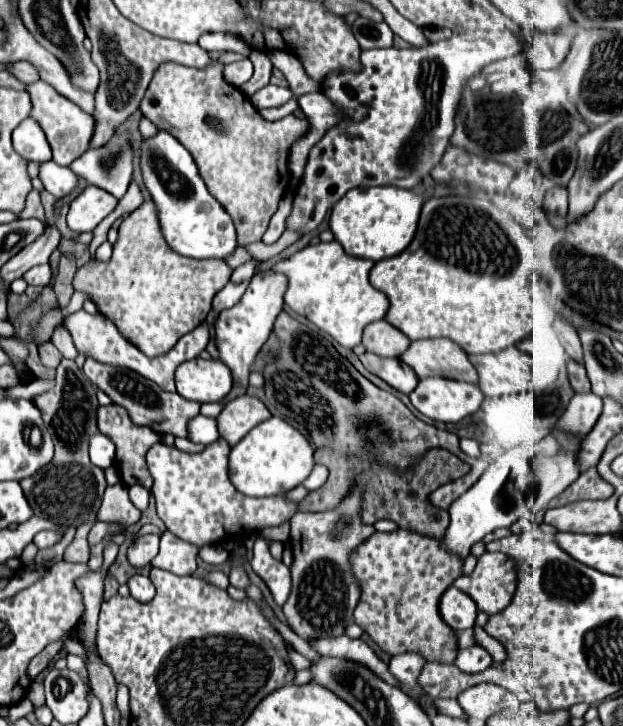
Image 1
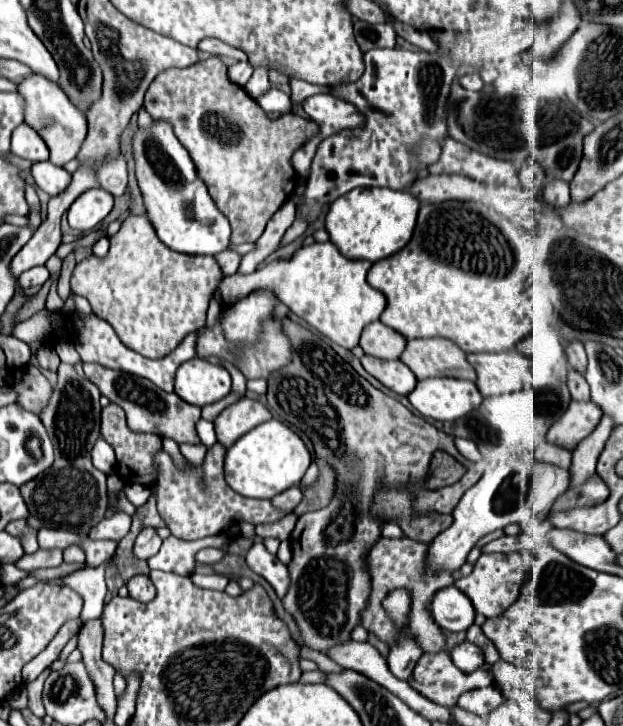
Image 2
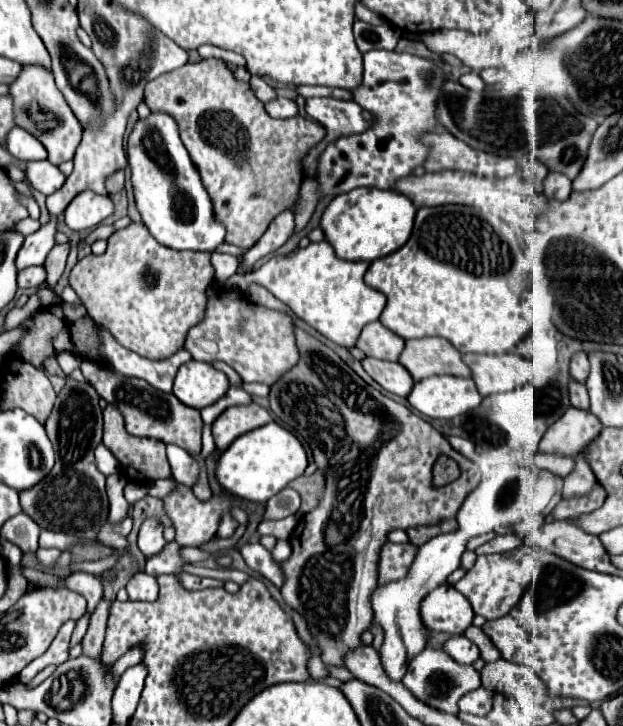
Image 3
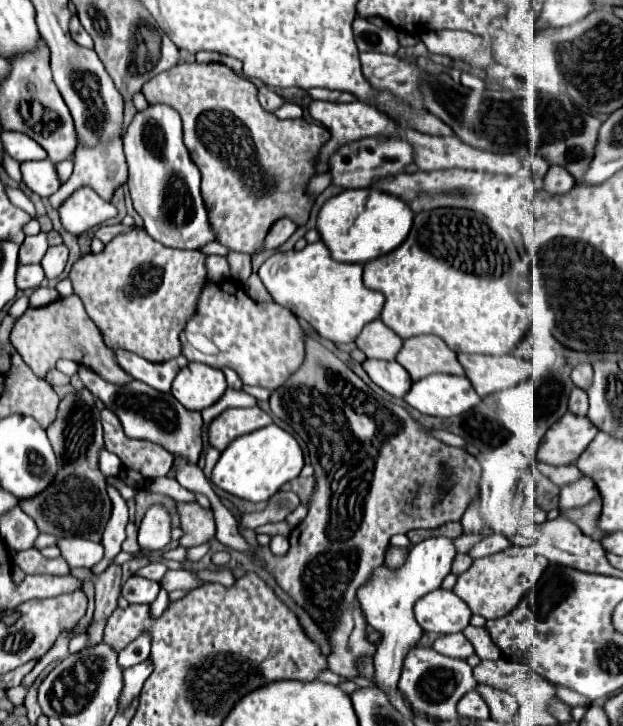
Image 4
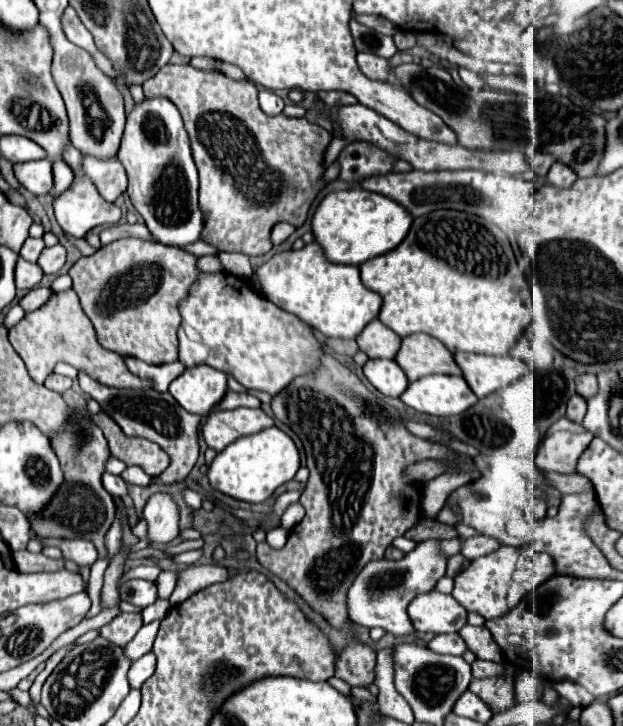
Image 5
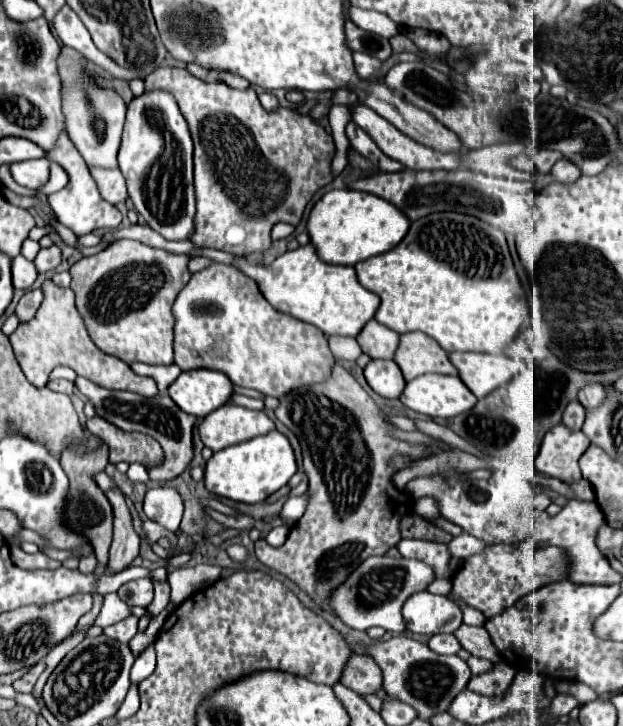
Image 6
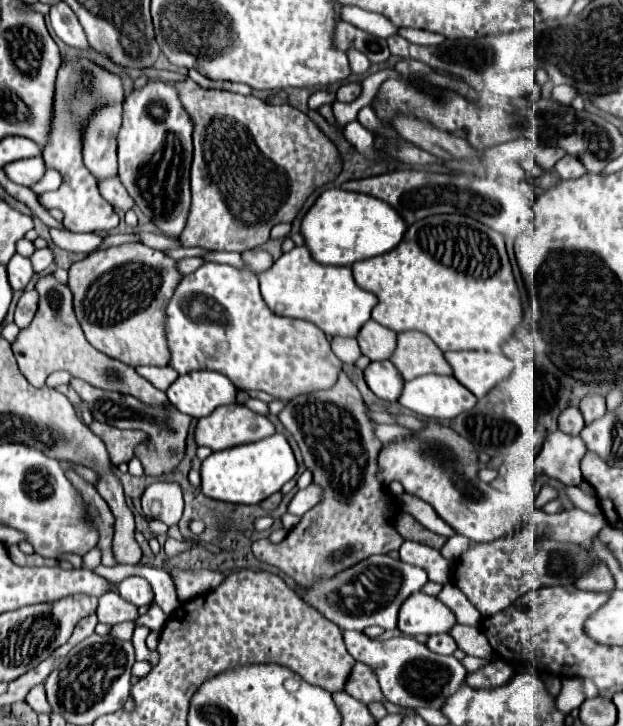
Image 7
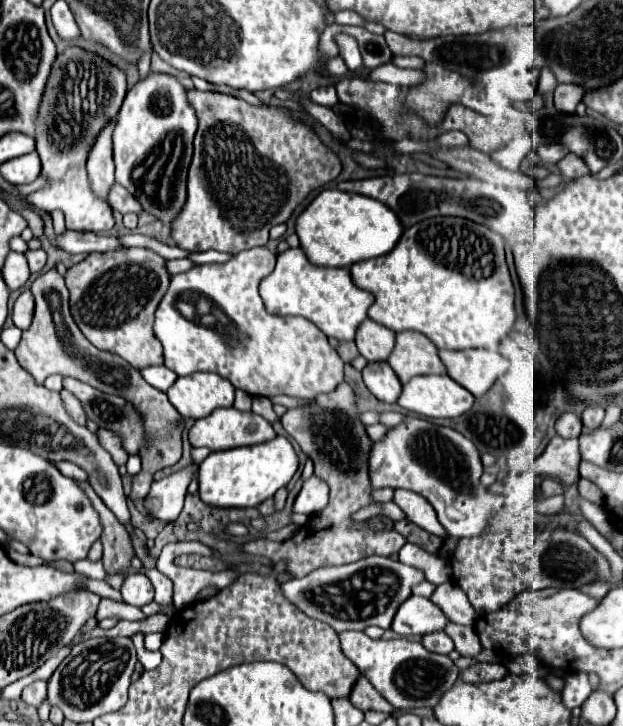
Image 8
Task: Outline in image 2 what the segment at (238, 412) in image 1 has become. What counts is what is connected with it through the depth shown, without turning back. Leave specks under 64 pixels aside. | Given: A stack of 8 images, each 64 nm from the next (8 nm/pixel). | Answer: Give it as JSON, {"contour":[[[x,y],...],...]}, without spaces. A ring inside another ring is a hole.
{"contour":[[[242,398],[236,404],[228,406],[216,420],[214,420],[214,430],[216,438],[224,448],[230,448],[240,436],[250,432],[262,422],[268,422],[272,414],[268,412],[266,406],[262,406],[258,400]]]}

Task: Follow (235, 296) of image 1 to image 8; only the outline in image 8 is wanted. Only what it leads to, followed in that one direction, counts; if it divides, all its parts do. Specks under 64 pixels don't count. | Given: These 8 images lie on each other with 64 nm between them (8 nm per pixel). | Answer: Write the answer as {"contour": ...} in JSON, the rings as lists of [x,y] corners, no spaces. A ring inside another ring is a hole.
{"contour":[[[288,248],[286,252],[278,254],[274,272],[260,284],[260,296],[270,314],[302,316],[316,324],[328,338],[336,338],[340,342],[354,340],[356,328],[362,324],[368,308],[374,302],[370,292],[354,286],[346,268],[314,266],[300,248]]]}

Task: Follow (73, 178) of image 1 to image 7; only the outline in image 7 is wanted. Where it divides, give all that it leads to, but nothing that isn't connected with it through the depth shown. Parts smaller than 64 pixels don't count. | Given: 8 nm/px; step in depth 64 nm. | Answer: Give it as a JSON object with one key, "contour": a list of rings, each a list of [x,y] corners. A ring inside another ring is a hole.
{"contour":[[[34,156],[34,158],[28,158],[28,160],[12,162],[12,164],[4,166],[2,170],[6,172],[6,176],[12,182],[16,182],[20,186],[32,186],[46,172],[46,166],[44,166],[44,160],[40,156]]]}

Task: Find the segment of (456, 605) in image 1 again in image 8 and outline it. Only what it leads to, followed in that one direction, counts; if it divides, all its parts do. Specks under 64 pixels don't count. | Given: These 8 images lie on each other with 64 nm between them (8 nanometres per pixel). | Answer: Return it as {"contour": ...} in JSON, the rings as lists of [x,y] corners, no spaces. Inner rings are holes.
{"contour":[[[410,596],[398,608],[392,620],[392,630],[398,636],[424,636],[430,632],[440,632],[446,622],[448,618],[428,598]]]}

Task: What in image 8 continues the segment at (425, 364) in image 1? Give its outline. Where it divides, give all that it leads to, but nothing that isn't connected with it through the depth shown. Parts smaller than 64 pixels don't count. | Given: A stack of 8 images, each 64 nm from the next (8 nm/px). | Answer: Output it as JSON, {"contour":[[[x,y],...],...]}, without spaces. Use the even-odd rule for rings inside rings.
{"contour":[[[398,332],[396,346],[386,360],[402,384],[420,374],[446,374],[436,346],[420,332]]]}

